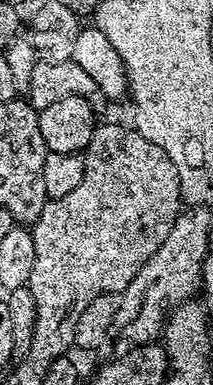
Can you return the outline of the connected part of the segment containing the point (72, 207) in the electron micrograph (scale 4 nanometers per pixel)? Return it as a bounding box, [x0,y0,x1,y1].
[25,123,181,346]

